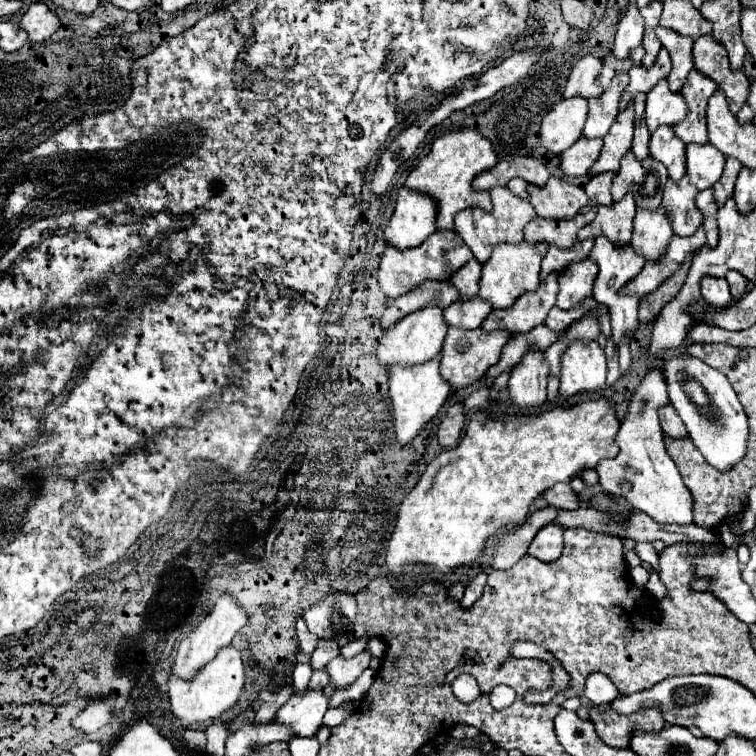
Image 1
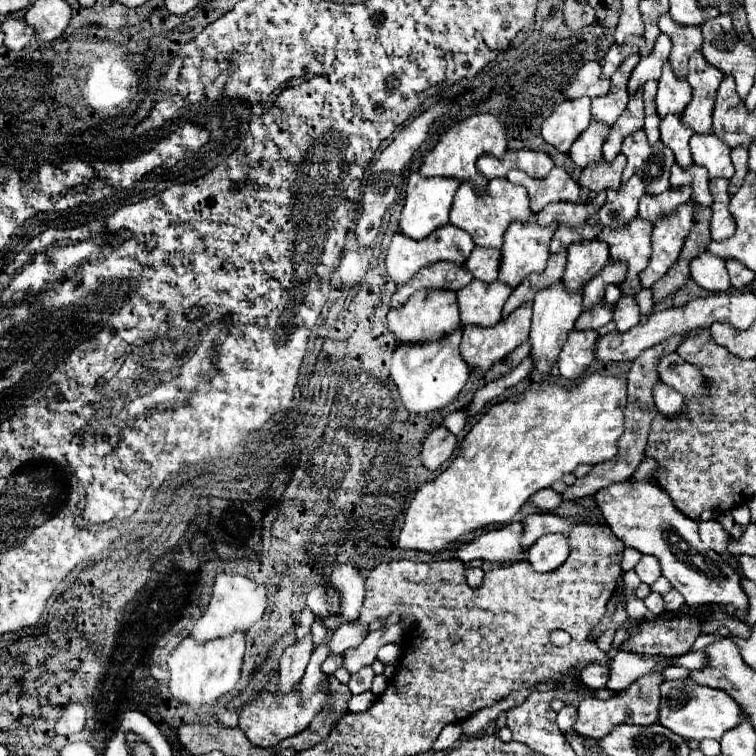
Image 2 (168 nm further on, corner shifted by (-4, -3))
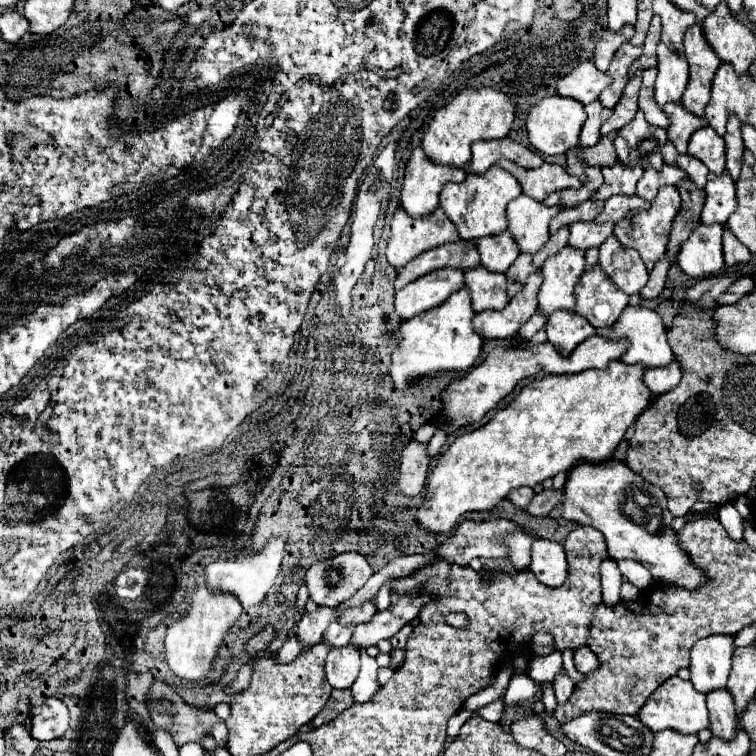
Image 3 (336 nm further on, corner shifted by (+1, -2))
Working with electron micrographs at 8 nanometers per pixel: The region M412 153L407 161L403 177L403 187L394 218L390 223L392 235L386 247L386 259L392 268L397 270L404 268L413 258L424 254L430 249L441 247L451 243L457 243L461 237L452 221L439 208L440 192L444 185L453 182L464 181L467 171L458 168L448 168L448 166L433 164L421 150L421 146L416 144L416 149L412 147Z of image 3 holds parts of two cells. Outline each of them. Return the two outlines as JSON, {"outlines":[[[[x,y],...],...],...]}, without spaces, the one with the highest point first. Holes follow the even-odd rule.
{"outlines":[[[[416,144],[407,161],[399,204],[413,218],[431,216],[439,208],[440,192],[444,185],[464,181],[467,171],[433,164]]],[[[398,206],[395,210],[394,218],[390,223],[392,235],[388,240],[385,254],[388,264],[392,265],[392,268],[397,270],[404,268],[404,265],[410,263],[413,258],[418,257],[420,254],[441,247],[441,245],[457,243],[461,239],[458,230],[452,224],[452,221],[448,219],[448,216],[444,214],[442,208],[436,209],[436,212],[432,212],[431,216],[423,218],[408,216],[403,212],[401,206]]]]}

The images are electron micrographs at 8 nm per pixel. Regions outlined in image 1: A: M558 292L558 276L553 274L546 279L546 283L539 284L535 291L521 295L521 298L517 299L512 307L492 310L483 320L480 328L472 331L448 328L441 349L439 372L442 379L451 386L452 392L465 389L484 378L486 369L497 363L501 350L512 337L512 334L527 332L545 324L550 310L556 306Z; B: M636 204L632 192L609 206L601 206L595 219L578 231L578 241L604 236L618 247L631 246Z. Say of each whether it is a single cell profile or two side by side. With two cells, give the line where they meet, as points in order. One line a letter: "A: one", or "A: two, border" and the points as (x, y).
A: two, border (479, 328), (489, 332), (507, 330), (511, 334)
B: one

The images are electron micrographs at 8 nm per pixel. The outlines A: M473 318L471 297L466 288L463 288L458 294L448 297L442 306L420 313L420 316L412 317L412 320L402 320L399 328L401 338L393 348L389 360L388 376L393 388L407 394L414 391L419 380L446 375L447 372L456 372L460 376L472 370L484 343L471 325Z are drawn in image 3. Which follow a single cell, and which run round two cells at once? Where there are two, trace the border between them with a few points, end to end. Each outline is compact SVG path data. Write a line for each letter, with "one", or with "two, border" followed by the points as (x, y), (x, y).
A: one

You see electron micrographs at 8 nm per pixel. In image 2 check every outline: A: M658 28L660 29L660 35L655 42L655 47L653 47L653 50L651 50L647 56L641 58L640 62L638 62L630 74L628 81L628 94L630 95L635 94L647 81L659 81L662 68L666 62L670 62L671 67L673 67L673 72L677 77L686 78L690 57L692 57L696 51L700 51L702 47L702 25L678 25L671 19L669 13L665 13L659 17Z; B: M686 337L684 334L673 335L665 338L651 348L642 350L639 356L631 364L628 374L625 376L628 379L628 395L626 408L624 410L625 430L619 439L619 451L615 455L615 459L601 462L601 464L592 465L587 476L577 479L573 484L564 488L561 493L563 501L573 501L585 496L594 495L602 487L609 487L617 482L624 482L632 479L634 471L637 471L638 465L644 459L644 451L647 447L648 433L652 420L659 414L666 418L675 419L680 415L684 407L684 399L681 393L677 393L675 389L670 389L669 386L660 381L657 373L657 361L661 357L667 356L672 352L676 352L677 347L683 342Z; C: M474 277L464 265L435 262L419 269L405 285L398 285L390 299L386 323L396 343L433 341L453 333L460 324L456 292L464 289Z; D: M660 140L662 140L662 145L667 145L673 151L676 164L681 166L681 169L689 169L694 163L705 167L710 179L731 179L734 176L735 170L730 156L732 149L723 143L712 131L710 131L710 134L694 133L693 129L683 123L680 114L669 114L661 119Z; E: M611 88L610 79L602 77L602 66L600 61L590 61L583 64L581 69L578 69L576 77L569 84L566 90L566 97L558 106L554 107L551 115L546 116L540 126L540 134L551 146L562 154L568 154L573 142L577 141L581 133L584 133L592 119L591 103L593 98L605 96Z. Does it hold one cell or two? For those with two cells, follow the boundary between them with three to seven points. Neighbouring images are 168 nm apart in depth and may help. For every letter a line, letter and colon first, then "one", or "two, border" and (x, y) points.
A: two, border (660, 33), (663, 32), (671, 43), (668, 61)
B: two, border (659, 381), (651, 389), (652, 400), (659, 413)
C: two, border (455, 293), (442, 288), (424, 288), (414, 292), (396, 308), (390, 309)
D: two, border (694, 133), (689, 139), (689, 150), (694, 162)
E: two, border (565, 98), (582, 96), (592, 98)

